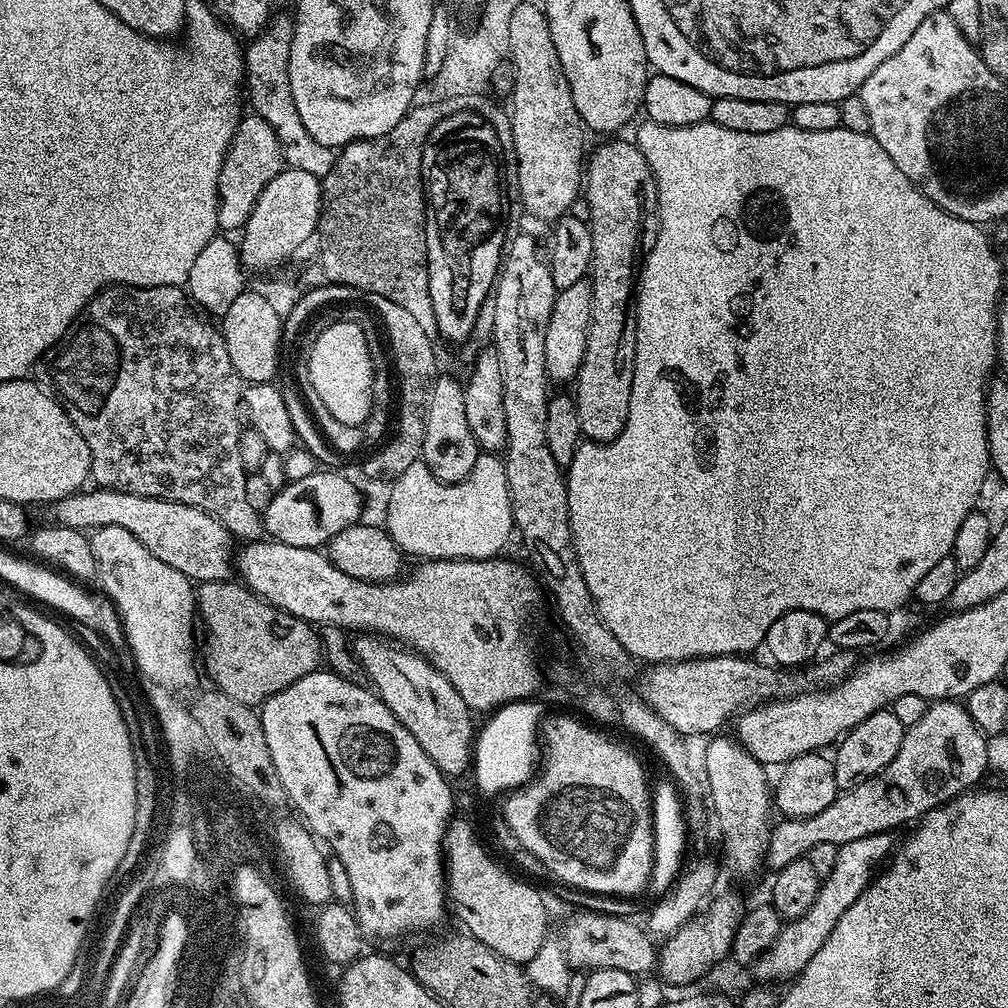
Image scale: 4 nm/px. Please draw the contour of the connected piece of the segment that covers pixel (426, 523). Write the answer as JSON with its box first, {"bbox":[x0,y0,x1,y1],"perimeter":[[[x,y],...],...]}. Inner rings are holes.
{"bbox":[383,459,484,561],"perimeter":[[[419,459],[414,466],[402,470],[398,479],[391,481],[389,488],[392,489],[388,492],[388,513],[383,523],[405,557],[420,556],[421,561],[464,560],[464,552],[484,552],[484,520],[480,520],[480,464],[474,462],[474,470],[470,470],[461,484],[443,484],[430,474],[423,459]]]}

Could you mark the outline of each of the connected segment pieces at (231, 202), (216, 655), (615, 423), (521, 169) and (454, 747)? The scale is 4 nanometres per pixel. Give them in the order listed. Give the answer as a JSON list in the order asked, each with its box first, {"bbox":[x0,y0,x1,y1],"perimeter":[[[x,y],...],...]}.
[{"bbox":[218,114,284,233],"perimeter":[[[255,114],[245,115],[236,127],[218,174],[218,222],[225,233],[243,229],[258,202],[258,194],[262,194],[266,182],[270,182],[270,178],[277,176],[284,167],[283,152],[271,124]]]},{"bbox":[195,579,322,706],"perimeter":[[[235,579],[227,580],[205,580],[195,589],[196,593],[196,610],[198,613],[199,623],[204,624],[204,632],[208,635],[208,641],[202,644],[202,668],[208,671],[208,676],[213,680],[211,682],[214,688],[222,694],[229,695],[235,701],[248,704],[251,706],[263,705],[274,694],[278,694],[286,686],[290,686],[294,682],[298,682],[298,678],[302,678],[306,674],[317,671],[322,664],[322,649],[320,646],[320,633],[308,621],[298,618],[294,614],[284,612],[280,608],[275,608],[270,602],[266,602],[262,597],[255,596],[243,583],[237,582]]]},{"bbox":[574,138,660,442],"perimeter":[[[608,138],[592,152],[588,160],[588,185],[584,192],[588,195],[587,219],[591,221],[594,254],[590,269],[592,285],[592,321],[586,338],[586,354],[582,358],[580,373],[574,381],[574,399],[578,410],[580,434],[588,442],[615,440],[626,426],[630,410],[630,394],[634,378],[634,358],[636,357],[636,306],[634,297],[638,283],[638,265],[642,257],[656,240],[660,228],[660,218],[656,206],[656,179],[646,162],[640,156],[635,143],[620,138]]]},{"bbox":[507,5,586,222],"perimeter":[[[520,5],[515,7],[514,14],[510,19],[510,46],[507,52],[507,59],[512,59],[512,118],[510,117],[510,127],[512,136],[512,154],[515,156],[516,189],[520,194],[520,200],[524,203],[524,208],[532,216],[537,216],[540,220],[555,222],[562,216],[569,215],[572,203],[576,200],[576,195],[580,192],[580,163],[584,160],[584,136],[586,129],[580,119],[578,110],[574,106],[574,94],[570,94],[570,82],[566,82],[566,74],[562,70],[562,62],[558,62],[558,50],[554,50],[554,38],[550,38],[548,20],[544,13],[537,12],[537,7],[532,5]]]},{"bbox":[354,634,474,778],"perimeter":[[[375,634],[357,635],[354,647],[358,662],[364,667],[364,673],[368,676],[371,687],[380,697],[380,701],[391,710],[394,718],[398,718],[398,722],[402,722],[402,726],[406,726],[406,730],[410,730],[410,734],[414,734],[414,739],[422,746],[422,750],[426,750],[426,754],[440,771],[449,778],[460,776],[464,771],[467,773],[473,763],[474,713],[466,706],[466,702],[462,702],[462,694],[458,694],[458,690],[450,686],[448,679],[425,656],[421,656],[415,650],[409,650],[404,646],[393,646],[387,639]]]}]

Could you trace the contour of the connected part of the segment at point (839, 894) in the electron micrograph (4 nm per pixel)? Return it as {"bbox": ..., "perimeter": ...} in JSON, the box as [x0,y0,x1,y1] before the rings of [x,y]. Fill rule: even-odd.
{"bbox":[752,835,894,984],"perimeter":[[[871,835],[869,838],[858,838],[857,841],[846,842],[839,845],[836,864],[830,874],[821,881],[818,898],[800,919],[785,923],[780,930],[778,938],[764,951],[752,965],[752,971],[762,984],[775,984],[795,979],[805,968],[806,963],[822,948],[823,942],[834,930],[838,919],[857,901],[871,884],[876,866],[891,855],[894,848],[893,835]]]}

